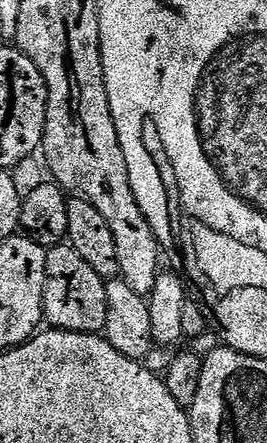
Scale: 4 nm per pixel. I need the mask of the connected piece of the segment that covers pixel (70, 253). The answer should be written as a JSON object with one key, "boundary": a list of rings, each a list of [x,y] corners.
{"boundary":[[[68,243],[51,247],[45,259],[45,299],[43,318],[51,327],[74,333],[103,332],[107,321],[105,280]]]}

